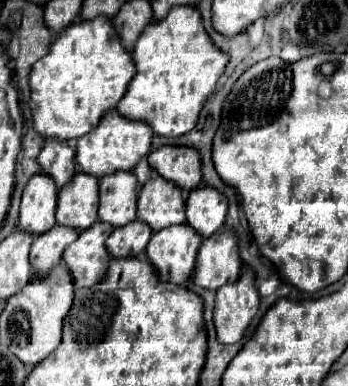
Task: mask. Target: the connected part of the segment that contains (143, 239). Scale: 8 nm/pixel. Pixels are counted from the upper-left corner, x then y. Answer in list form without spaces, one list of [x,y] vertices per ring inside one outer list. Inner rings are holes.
[[[137,219],[125,227],[117,227],[107,239],[107,247],[113,257],[141,257],[151,237],[153,231],[149,231],[149,227]]]

